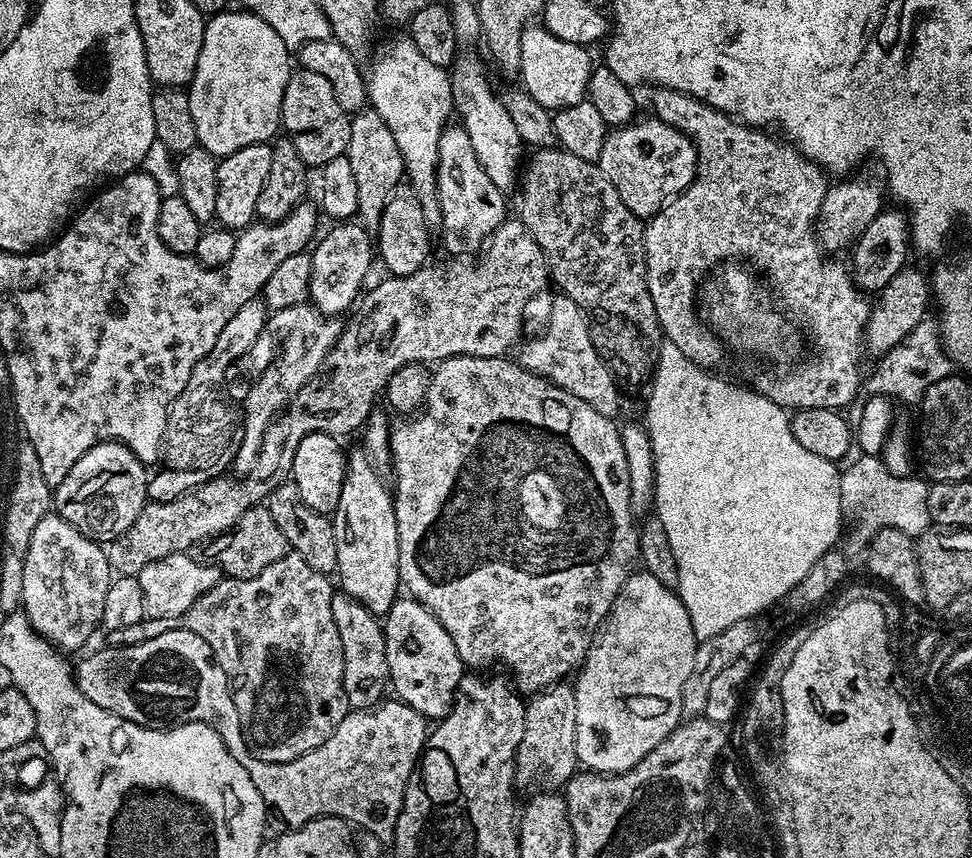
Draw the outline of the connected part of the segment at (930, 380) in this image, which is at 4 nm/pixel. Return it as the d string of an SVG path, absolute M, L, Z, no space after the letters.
M932 318L918 322L918 326L914 326L911 334L902 338L902 342L898 342L898 346L894 346L879 357L877 364L880 365L877 366L876 373L866 380L867 395L884 395L888 398L898 396L904 403L912 406L919 405L924 392L930 386L934 386L934 382L951 376L954 372L952 359L945 354L940 343L937 321Z

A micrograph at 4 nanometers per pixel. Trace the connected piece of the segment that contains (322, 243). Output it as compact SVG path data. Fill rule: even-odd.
M336 222L331 226L333 228L325 236L323 233L315 241L310 252L312 269L308 300L313 308L323 312L325 316L336 318L341 315L339 312L347 313L357 303L356 295L368 276L372 256L374 260L374 242L368 238L369 231L359 222ZM352 303L354 304L351 306Z

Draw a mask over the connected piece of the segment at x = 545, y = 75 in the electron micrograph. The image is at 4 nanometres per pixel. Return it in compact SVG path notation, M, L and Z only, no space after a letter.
M529 26L522 34L522 66L518 73L524 79L523 91L538 102L538 106L549 110L569 108L582 102L588 95L588 83L592 77L594 61L587 47L574 42L562 42L554 38L543 26Z

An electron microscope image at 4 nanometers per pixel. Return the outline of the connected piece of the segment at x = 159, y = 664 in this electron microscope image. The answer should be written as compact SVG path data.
M169 626L154 638L137 644L104 646L101 652L96 652L89 660L82 661L80 668L78 664L74 675L78 686L92 704L102 706L103 712L112 712L117 718L128 720L133 726L155 728L177 724L209 724L219 736L220 743L226 746L226 750L238 762L238 766L242 766L261 801L267 807L269 804L281 816L279 819L288 826L308 824L322 816L337 816L339 820L351 822L357 829L360 827L373 832L384 842L391 841L398 814L404 805L408 779L428 743L430 724L425 716L418 714L418 710L404 704L399 698L388 698L377 707L349 711L334 730L334 734L330 734L330 738L326 738L322 746L310 750L310 754L302 754L302 758L294 758L290 762L266 762L252 753L244 738L232 689L228 687L226 674L222 666L218 666L210 646L206 646L206 638L183 626Z

